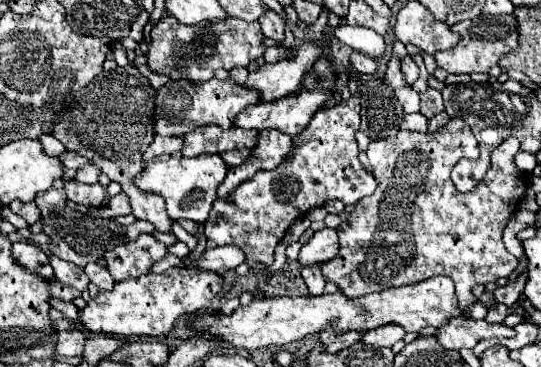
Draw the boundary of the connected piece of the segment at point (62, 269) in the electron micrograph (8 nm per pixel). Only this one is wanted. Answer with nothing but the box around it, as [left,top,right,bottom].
[50,257,90,291]

